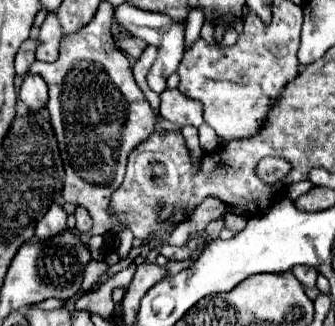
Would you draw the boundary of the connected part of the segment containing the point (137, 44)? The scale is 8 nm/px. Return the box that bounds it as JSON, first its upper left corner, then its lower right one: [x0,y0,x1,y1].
[117,37,147,59]

